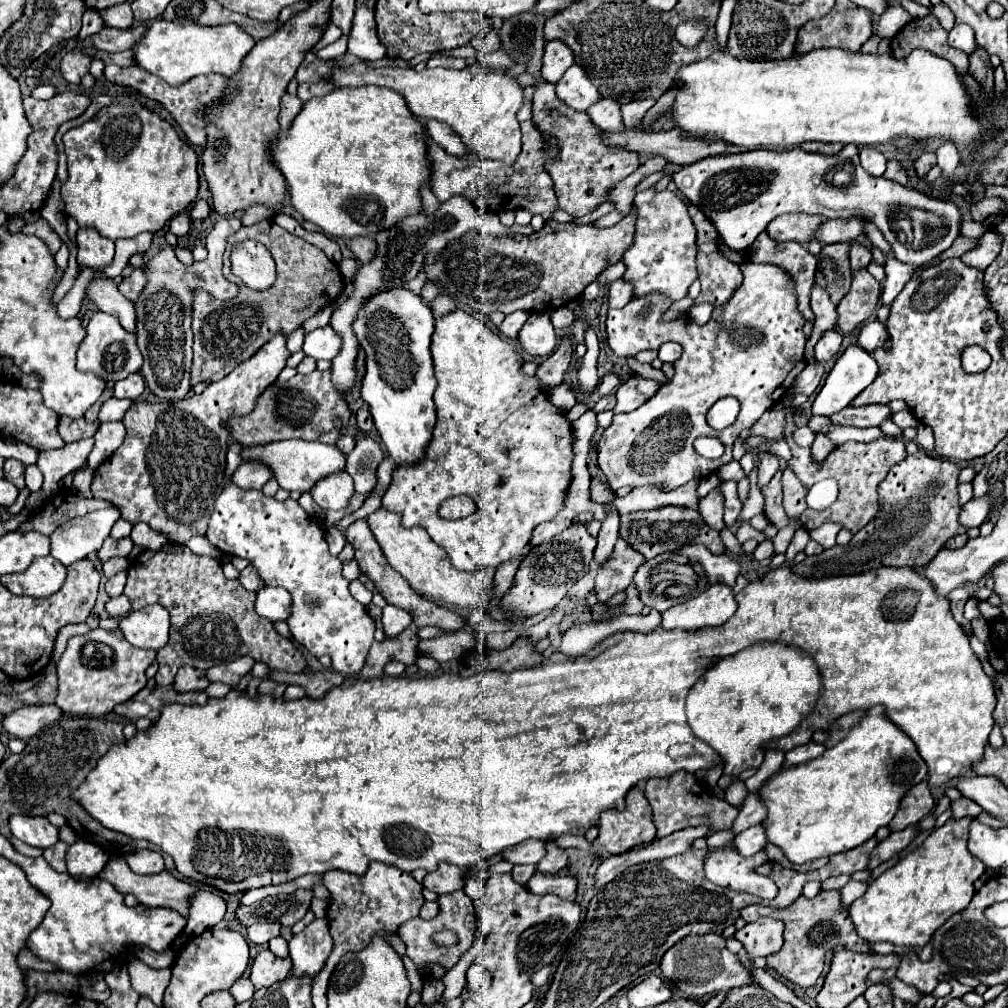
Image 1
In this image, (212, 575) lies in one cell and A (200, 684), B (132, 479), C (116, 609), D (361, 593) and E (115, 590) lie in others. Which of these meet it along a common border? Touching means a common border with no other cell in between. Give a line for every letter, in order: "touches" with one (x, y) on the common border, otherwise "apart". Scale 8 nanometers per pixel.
A: touches (186, 666)
B: touches (176, 543)
C: touches (129, 601)
D: apart
E: touches (125, 582)

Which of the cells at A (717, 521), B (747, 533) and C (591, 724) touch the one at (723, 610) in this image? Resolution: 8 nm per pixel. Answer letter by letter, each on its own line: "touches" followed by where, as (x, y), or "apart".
A: apart
B: apart
C: touches (705, 627)

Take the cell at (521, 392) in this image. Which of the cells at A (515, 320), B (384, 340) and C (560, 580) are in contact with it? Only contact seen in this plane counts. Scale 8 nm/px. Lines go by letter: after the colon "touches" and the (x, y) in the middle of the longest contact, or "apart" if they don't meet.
A: touches (504, 336)
B: touches (433, 399)
C: touches (528, 553)

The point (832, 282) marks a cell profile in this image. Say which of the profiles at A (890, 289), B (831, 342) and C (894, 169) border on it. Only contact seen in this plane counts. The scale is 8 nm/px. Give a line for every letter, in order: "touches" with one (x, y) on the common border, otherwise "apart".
A: apart
B: apart
C: apart

